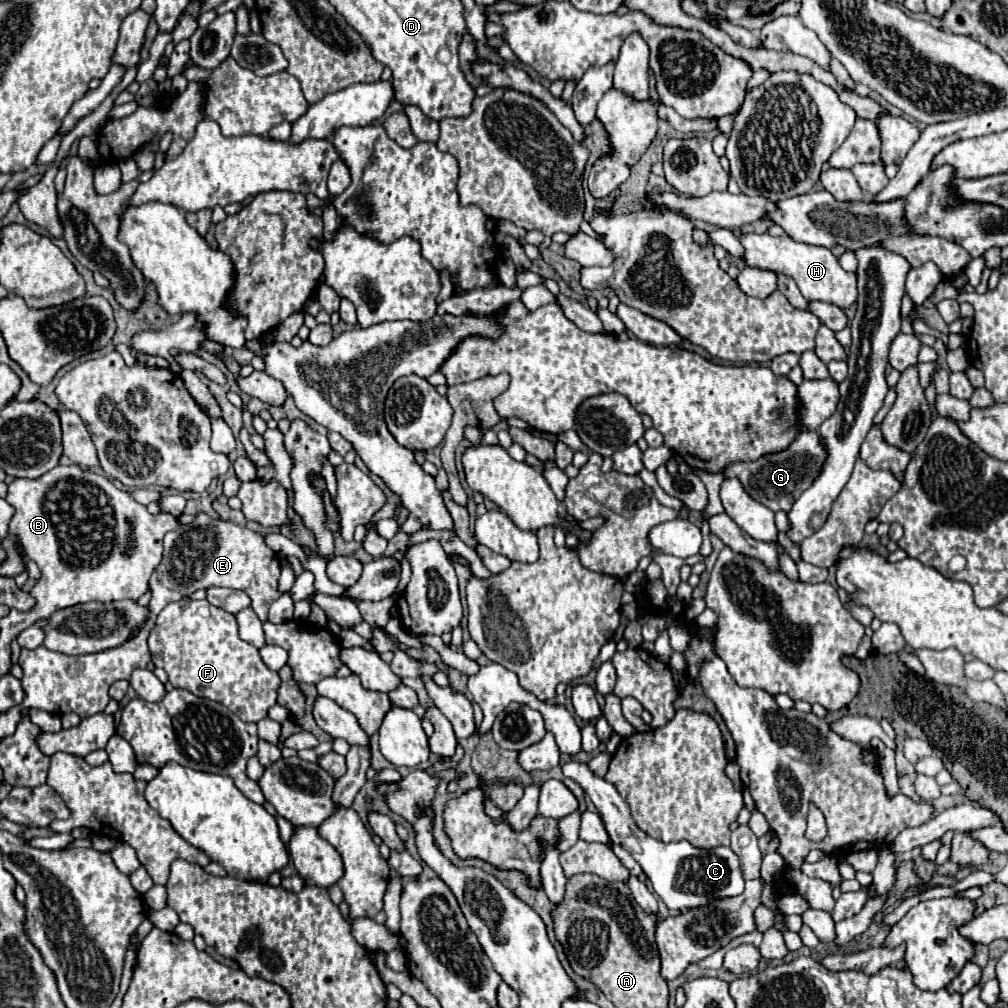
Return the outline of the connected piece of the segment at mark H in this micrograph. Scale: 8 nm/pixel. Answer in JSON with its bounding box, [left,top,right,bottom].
[739,233,857,309]

